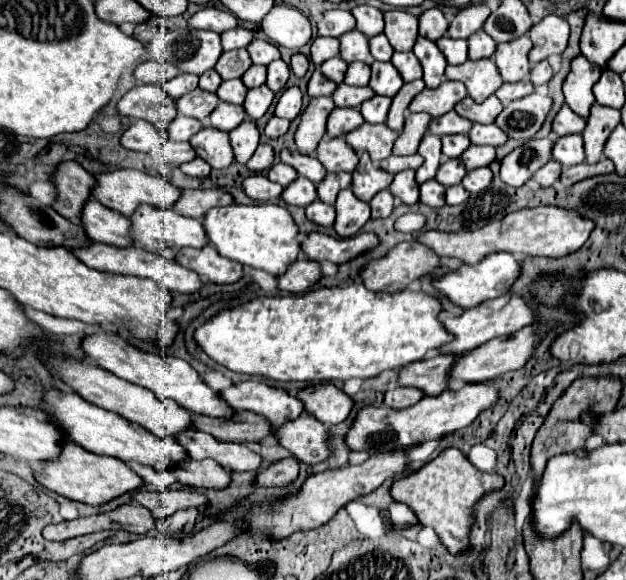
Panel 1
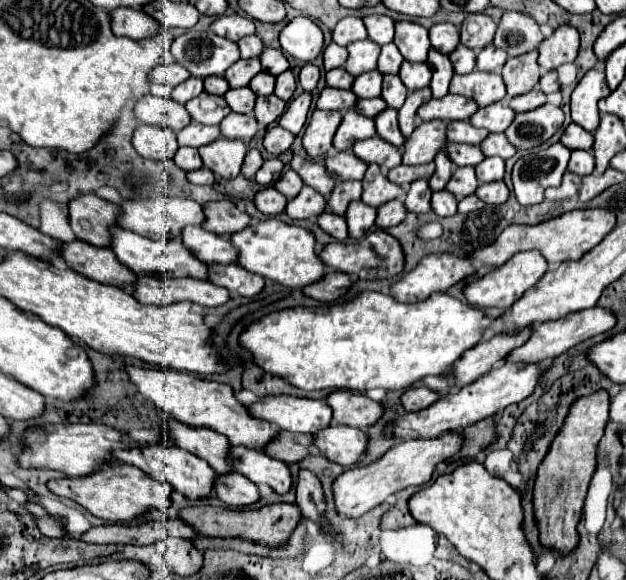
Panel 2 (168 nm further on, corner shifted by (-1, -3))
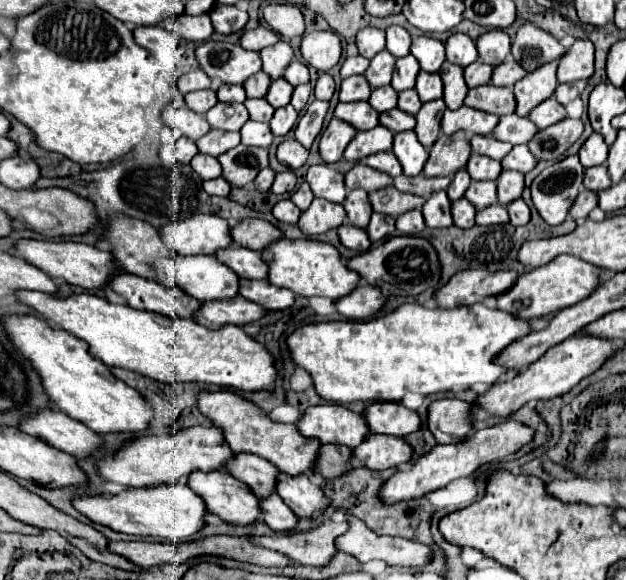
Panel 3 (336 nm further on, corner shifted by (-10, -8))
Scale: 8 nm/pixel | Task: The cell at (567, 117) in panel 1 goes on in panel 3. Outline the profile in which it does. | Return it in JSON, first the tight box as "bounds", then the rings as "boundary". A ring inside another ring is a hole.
{"bounds":[578,132,608,168],"boundary":[[[592,132],[590,138],[582,144],[578,156],[580,156],[580,162],[582,162],[584,168],[598,166],[598,164],[602,164],[608,158],[608,146],[606,146],[606,142],[602,140],[600,134]]]}

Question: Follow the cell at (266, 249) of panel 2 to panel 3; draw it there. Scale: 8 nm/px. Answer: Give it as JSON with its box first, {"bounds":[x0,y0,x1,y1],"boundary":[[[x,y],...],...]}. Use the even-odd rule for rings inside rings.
{"bounds":[260,238,360,300],"boundary":[[[280,238],[272,244],[268,244],[264,250],[260,250],[260,256],[264,264],[268,266],[268,282],[280,288],[288,288],[298,296],[326,296],[330,300],[338,300],[340,296],[346,296],[352,292],[352,288],[358,286],[360,278],[356,272],[348,270],[342,264],[342,258],[338,250],[332,244],[312,240],[312,238],[300,238],[300,240],[288,240]]]}

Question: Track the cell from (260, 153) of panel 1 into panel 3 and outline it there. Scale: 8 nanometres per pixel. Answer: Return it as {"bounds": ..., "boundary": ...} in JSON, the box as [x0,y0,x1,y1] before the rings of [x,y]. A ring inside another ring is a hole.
{"bounds":[272,170,296,194],"boundary":[[[284,170],[276,174],[274,184],[272,184],[274,194],[290,194],[294,188],[296,188],[296,176],[292,170]]]}

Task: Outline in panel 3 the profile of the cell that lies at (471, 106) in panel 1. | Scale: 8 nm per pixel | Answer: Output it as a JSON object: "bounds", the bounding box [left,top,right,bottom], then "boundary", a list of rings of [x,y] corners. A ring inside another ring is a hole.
{"bounds":[492,114,538,144],"boundary":[[[508,114],[508,116],[500,118],[492,136],[496,140],[510,142],[510,144],[526,144],[530,140],[530,136],[534,136],[536,130],[538,128],[528,118],[522,118],[518,114]]]}

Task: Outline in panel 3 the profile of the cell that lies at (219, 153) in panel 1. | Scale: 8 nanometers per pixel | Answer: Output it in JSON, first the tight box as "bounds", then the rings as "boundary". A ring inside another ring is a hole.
{"bounds":[218,144,268,186],"boundary":[[[238,144],[236,148],[220,154],[218,162],[222,164],[222,176],[232,186],[246,186],[254,180],[260,168],[268,166],[268,150]]]}

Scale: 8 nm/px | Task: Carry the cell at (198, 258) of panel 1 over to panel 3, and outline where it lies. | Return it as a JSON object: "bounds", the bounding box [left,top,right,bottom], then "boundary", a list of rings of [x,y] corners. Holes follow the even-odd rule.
{"bounds":[240,280,294,310],"boundary":[[[240,280],[240,296],[260,304],[266,310],[282,310],[294,302],[294,292],[278,288],[268,280]]]}

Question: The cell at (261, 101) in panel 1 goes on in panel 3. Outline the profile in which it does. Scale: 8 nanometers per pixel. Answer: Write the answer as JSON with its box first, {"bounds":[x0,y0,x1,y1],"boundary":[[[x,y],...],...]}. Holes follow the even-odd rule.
{"bounds":[270,104,298,136],"boundary":[[[290,104],[284,108],[278,108],[270,120],[272,134],[274,136],[286,136],[296,126],[296,120],[298,120],[298,112]]]}

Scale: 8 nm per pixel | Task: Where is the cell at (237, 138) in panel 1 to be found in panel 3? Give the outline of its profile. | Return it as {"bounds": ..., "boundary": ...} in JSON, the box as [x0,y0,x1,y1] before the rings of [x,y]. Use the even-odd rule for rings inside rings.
{"bounds":[254,168,274,192],"boundary":[[[262,168],[258,172],[258,176],[254,178],[254,186],[260,192],[268,192],[270,186],[272,186],[272,182],[274,182],[274,170],[272,168]]]}

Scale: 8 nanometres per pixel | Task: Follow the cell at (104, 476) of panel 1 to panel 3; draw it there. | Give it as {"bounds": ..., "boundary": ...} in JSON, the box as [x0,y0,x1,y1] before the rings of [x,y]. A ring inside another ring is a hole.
{"bounds":[74,484,204,542],"boundary":[[[158,484],[150,488],[128,488],[114,496],[76,496],[74,508],[92,522],[108,526],[116,532],[134,536],[160,536],[170,542],[186,542],[204,526],[204,502],[188,486]]]}

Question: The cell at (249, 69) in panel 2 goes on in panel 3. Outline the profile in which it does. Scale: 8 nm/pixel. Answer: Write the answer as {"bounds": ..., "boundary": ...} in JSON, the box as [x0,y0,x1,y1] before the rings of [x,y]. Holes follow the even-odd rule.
{"bounds":[244,72,270,98],"boundary":[[[256,72],[254,76],[250,76],[244,82],[248,98],[262,98],[262,96],[266,96],[268,86],[270,86],[270,76],[266,76],[266,72]]]}

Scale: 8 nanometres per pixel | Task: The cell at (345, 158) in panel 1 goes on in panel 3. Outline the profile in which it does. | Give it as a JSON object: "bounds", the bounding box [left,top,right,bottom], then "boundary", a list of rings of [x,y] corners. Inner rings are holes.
{"bounds":[344,162,392,192],"boundary":[[[358,162],[354,168],[350,168],[346,174],[344,174],[344,184],[346,184],[346,190],[354,190],[354,188],[364,188],[366,192],[372,192],[376,188],[384,188],[384,186],[390,186],[392,184],[392,178],[386,176],[384,172],[378,172],[362,162]]]}

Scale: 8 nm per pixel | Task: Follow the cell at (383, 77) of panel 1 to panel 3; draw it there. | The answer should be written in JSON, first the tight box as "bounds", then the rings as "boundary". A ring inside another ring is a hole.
{"bounds":[398,88,422,114],"boundary":[[[414,88],[398,92],[398,108],[400,110],[404,110],[408,114],[416,114],[420,110],[420,106],[422,106],[422,102],[420,102],[420,98],[418,98]]]}

